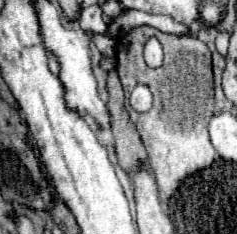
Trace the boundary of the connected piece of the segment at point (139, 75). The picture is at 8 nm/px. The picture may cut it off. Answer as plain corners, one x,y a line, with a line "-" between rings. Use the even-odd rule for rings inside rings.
137,26
129,30
125,36
117,40
117,72
129,98
131,90
137,84
149,86
153,94
153,106
147,112
135,112
131,106
127,108
133,124
137,126
145,150
149,166
157,178
159,194
163,202
175,194
181,180
197,170
203,170
213,164
217,152
213,150
207,134
209,118
215,110
213,100
213,72
211,72
211,52
205,42
193,36
171,36
163,34
151,26
-
155,36
165,44
165,62
161,68
149,68
143,60
145,42

